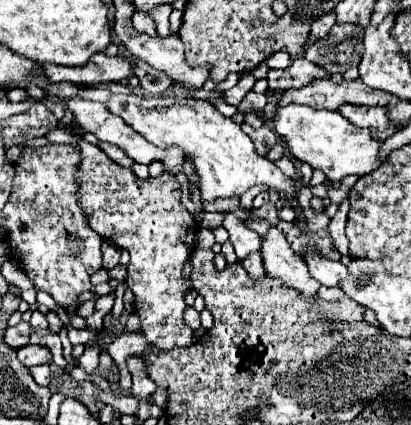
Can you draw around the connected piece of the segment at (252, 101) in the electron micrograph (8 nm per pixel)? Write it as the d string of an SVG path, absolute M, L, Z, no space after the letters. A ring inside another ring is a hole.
M248 91L248 95L244 97L244 101L238 105L242 113L250 113L254 109L264 109L266 105L266 95L260 95L260 93L254 93L254 91Z

